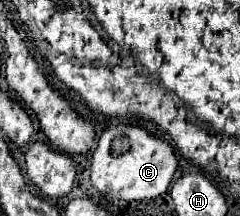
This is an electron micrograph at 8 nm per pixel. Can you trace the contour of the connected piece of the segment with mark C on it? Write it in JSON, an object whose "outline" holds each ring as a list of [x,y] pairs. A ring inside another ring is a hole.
{"outline":[[[117,124],[109,126],[91,156],[91,182],[95,188],[119,200],[151,200],[167,192],[173,174],[177,170],[177,156],[175,148],[165,140],[159,140],[155,134],[145,130],[143,126],[135,124]],[[99,172],[99,182],[97,182]],[[115,174],[115,178],[113,178]]]}

